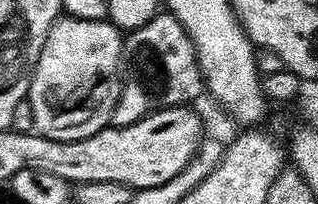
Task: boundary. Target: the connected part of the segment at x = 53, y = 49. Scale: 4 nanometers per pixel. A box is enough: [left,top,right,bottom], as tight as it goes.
[29,16,125,140]

